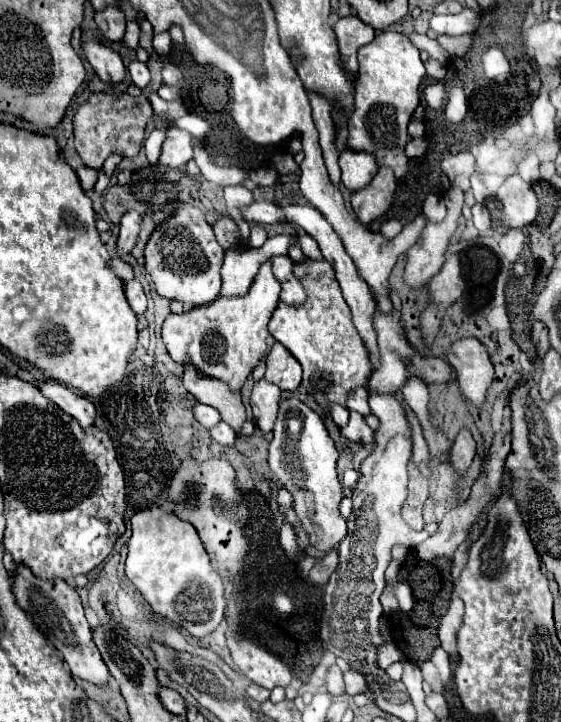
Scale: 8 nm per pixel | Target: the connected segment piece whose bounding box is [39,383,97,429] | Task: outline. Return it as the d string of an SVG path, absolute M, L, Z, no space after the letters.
M43 383L39 385L41 393L51 399L59 409L63 409L65 413L69 413L71 417L75 417L79 421L81 427L89 429L95 425L97 419L97 411L93 407L91 401L87 401L85 397L69 391L67 387L59 385L59 383Z

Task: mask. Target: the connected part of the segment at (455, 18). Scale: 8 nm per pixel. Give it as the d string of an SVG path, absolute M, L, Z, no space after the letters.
M463 9L457 15L433 15L429 25L439 35L465 35L477 29L479 13L471 9Z

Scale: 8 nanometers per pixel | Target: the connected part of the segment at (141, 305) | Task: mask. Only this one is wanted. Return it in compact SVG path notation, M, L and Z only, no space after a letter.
M131 279L125 283L125 293L127 293L127 301L131 307L135 307L135 311L141 315L147 309L147 297L143 291L143 285L139 283L139 279Z

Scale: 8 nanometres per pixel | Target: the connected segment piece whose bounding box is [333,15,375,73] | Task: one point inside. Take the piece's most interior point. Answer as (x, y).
(351, 34)

